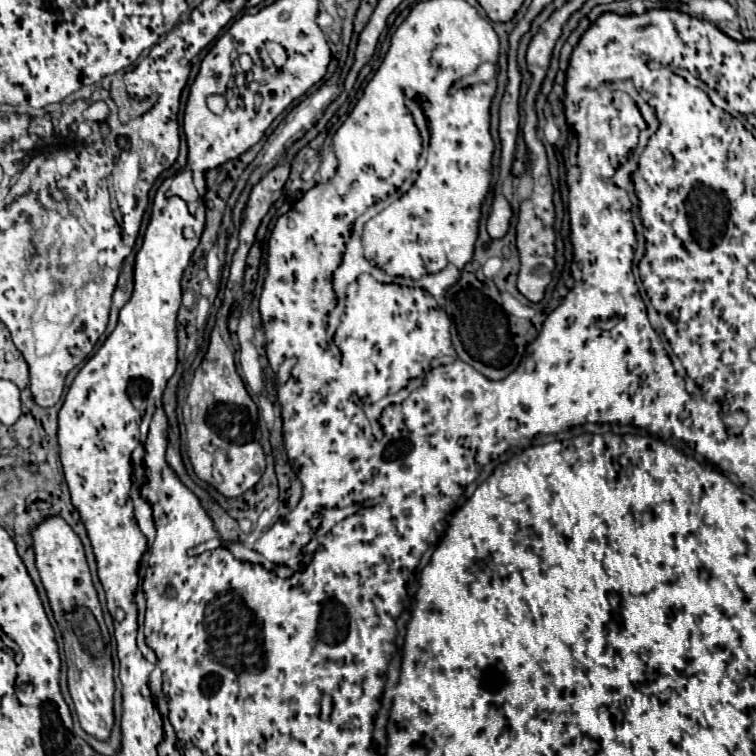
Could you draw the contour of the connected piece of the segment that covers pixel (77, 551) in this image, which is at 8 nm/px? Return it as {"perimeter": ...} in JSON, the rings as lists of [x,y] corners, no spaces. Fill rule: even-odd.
{"perimeter":[[[49,516],[31,530],[35,566],[47,590],[53,618],[63,634],[67,684],[81,728],[97,740],[107,740],[113,728],[113,660],[109,646],[109,630],[103,622],[101,604],[91,582],[83,544],[71,526],[59,516]]]}

